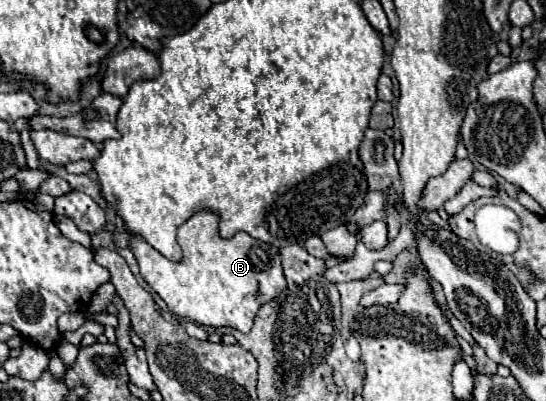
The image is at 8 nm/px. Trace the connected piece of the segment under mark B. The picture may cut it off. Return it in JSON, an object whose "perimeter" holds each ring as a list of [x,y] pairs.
{"perimeter":[[[203,208],[195,212],[181,228],[179,228],[179,246],[183,250],[181,262],[171,262],[165,256],[161,256],[151,244],[147,244],[141,236],[129,234],[129,248],[137,258],[137,264],[141,268],[143,280],[165,300],[169,310],[181,318],[189,318],[191,322],[197,322],[201,326],[231,326],[237,328],[239,332],[249,332],[253,328],[253,320],[257,316],[261,304],[271,302],[277,298],[285,288],[287,282],[283,278],[283,268],[281,268],[281,258],[279,250],[271,244],[263,244],[261,240],[251,238],[249,234],[235,234],[233,238],[225,240],[219,236],[219,214]]]}

